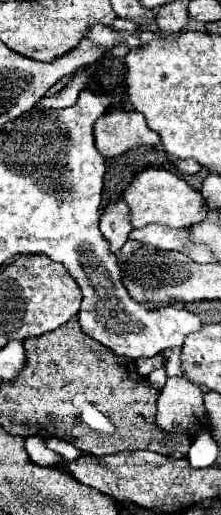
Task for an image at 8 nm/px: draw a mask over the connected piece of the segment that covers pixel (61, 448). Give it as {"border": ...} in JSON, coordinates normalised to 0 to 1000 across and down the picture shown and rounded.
{"border":[[[217,850],[208,866],[262,882],[281,882],[290,893],[344,893],[362,885],[362,874],[344,866],[326,866],[317,858],[281,854],[281,850]]]}

